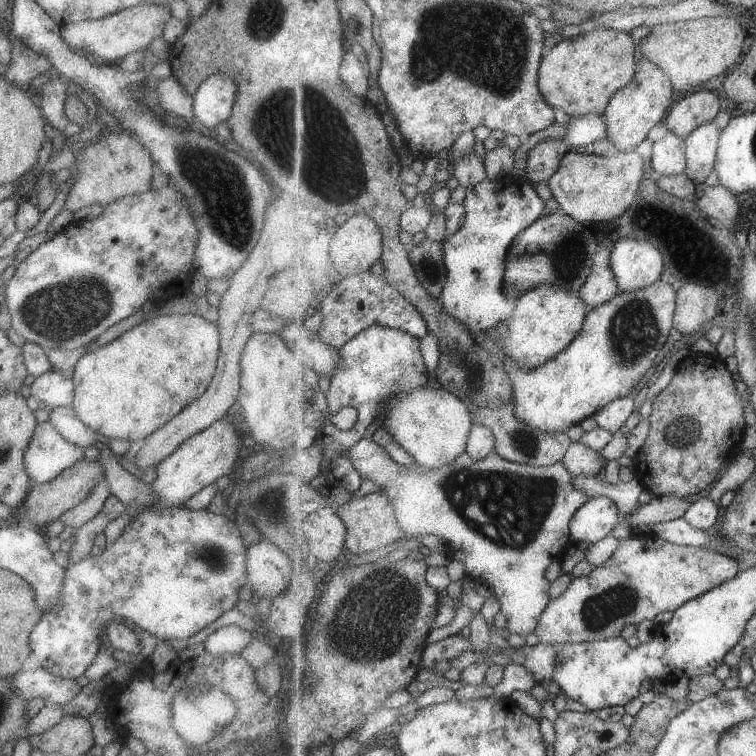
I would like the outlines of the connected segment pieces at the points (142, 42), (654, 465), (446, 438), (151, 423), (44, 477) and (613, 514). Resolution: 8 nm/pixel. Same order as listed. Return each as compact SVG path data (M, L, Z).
M142 2L101 19L61 26L60 36L71 49L90 57L98 55L106 64L114 64L115 60L124 58L130 52L146 50L154 39L163 37L163 30L167 28L172 17L166 4Z
M690 351L677 364L677 372L672 382L654 400L650 416L651 428L648 439L638 454L634 456L635 467L646 488L656 496L672 493L694 500L704 493L710 484L718 484L725 468L736 458L744 434L749 426L746 420L744 398L736 386L728 364L720 355L705 356L702 352Z
M424 385L396 396L395 407L388 415L387 431L394 442L406 449L416 462L429 469L437 469L465 454L475 423L466 401L446 388Z
M160 315L143 321L110 344L83 353L72 378L72 408L82 423L103 439L111 437L129 442L144 440L206 393L216 371L220 350L218 323L209 322L202 316Z
M48 421L37 424L26 448L24 465L34 483L44 484L84 458L84 448L68 442Z
M606 495L592 497L574 515L571 533L574 543L596 544L612 535L621 523L621 509L618 503Z

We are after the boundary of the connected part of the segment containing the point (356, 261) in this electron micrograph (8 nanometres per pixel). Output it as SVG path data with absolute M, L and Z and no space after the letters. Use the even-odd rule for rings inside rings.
M359 214L341 227L334 227L332 258L344 276L371 271L384 254L384 236L372 217Z

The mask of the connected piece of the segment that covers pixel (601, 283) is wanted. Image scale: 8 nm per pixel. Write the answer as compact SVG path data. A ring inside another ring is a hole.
M611 262L595 266L590 275L590 280L582 287L580 292L581 297L589 304L590 311L618 296L621 293L621 288L611 268Z

